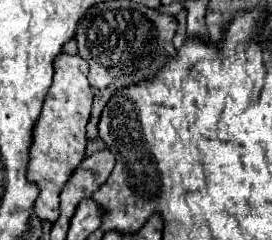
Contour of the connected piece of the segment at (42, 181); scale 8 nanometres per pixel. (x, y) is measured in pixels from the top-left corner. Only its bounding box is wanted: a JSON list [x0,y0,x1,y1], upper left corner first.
[28,54,94,222]

